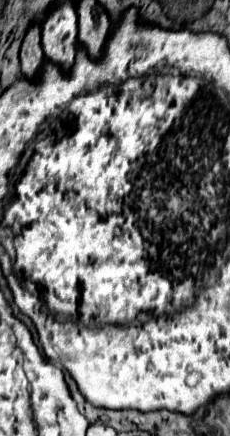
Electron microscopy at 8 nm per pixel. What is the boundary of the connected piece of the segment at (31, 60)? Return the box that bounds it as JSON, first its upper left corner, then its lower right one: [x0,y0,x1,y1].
[20,23,42,73]

